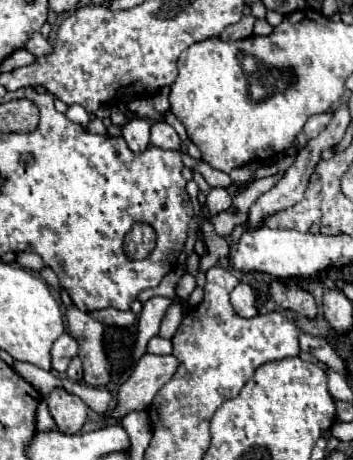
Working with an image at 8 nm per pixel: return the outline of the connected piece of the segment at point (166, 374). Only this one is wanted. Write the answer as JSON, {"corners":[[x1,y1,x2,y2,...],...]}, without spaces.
{"corners":[[145,353,137,361,129,379,119,387,115,409,103,417,123,419,125,413,145,411,151,405,155,393,173,377,177,365,179,363,173,355]]}

